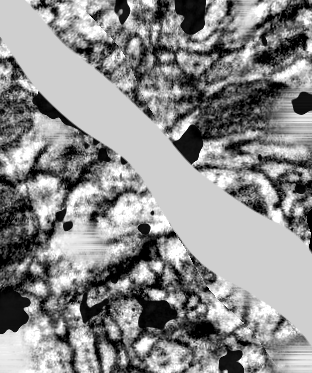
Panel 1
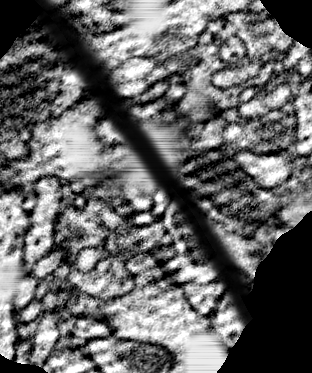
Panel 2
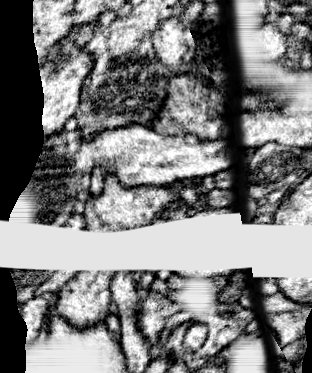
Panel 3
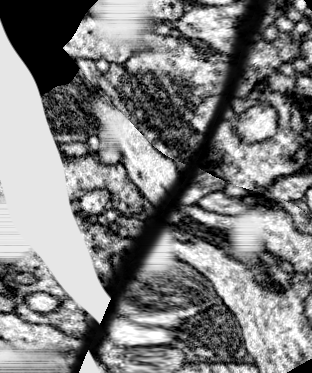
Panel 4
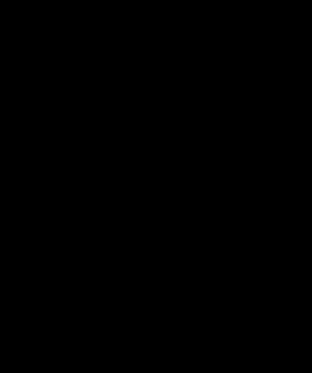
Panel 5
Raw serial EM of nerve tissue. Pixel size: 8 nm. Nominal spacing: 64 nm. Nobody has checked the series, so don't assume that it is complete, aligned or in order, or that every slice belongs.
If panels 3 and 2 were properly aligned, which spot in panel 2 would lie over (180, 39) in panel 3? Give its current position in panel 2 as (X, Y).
(139, 78)

